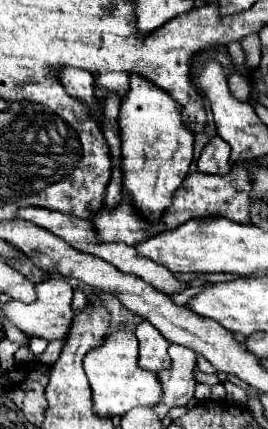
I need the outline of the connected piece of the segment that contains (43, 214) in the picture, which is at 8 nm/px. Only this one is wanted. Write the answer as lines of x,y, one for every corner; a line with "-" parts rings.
25,207
25,209
19,209
17,217
31,221
37,227
45,227
47,231
65,239
71,247
75,247
79,251
93,253
101,245
97,241
97,233
93,233
93,225
89,225
89,221
77,219
73,215
65,215
65,213
49,211
49,209
41,209
41,207

